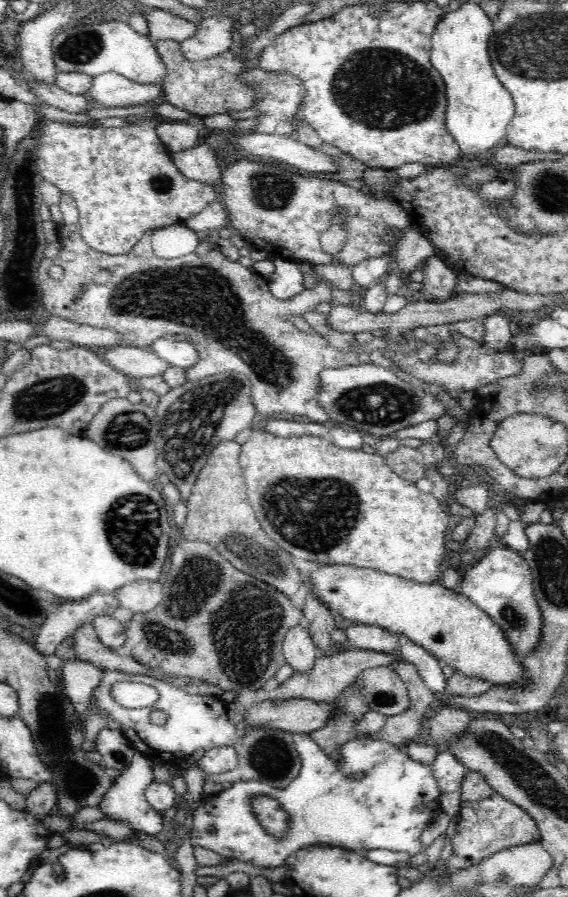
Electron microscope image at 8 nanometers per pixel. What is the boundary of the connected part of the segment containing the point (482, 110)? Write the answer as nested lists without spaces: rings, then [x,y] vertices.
[[[466,1],[458,6],[446,9],[445,17],[438,21],[432,38],[430,61],[432,67],[444,80],[446,86],[446,130],[454,137],[456,144],[464,154],[480,155],[494,148],[504,136],[507,126],[515,116],[515,103],[512,94],[495,74],[489,56],[490,36],[493,34],[493,22],[478,2]]]

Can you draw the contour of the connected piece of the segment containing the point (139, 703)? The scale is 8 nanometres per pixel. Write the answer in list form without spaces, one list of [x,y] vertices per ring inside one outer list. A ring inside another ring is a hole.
[[[127,680],[114,683],[112,696],[114,696],[116,702],[127,708],[152,707],[156,700],[160,698],[159,692],[152,685],[128,682]]]

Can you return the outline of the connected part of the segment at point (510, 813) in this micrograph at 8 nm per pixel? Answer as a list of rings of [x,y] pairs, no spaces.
[[[468,769],[461,789],[459,822],[456,834],[451,839],[453,849],[446,870],[463,869],[478,864],[497,850],[540,840],[540,829],[534,819],[525,810],[498,794],[481,772]]]

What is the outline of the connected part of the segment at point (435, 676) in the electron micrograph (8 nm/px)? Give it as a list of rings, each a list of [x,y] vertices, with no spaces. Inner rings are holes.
[[[398,634],[398,646],[401,658],[408,660],[418,670],[420,677],[433,693],[438,692],[440,695],[446,693],[447,679],[442,673],[438,659],[422,646],[414,644],[405,634]]]

